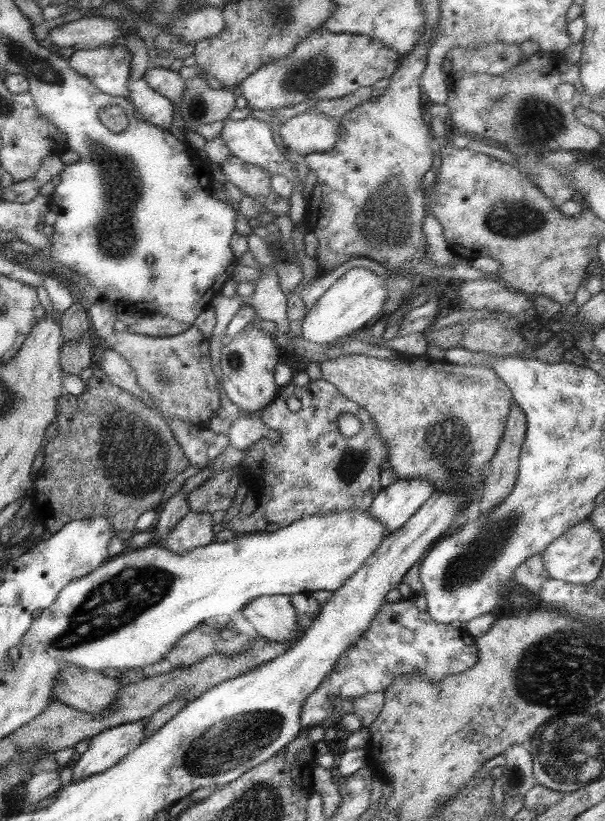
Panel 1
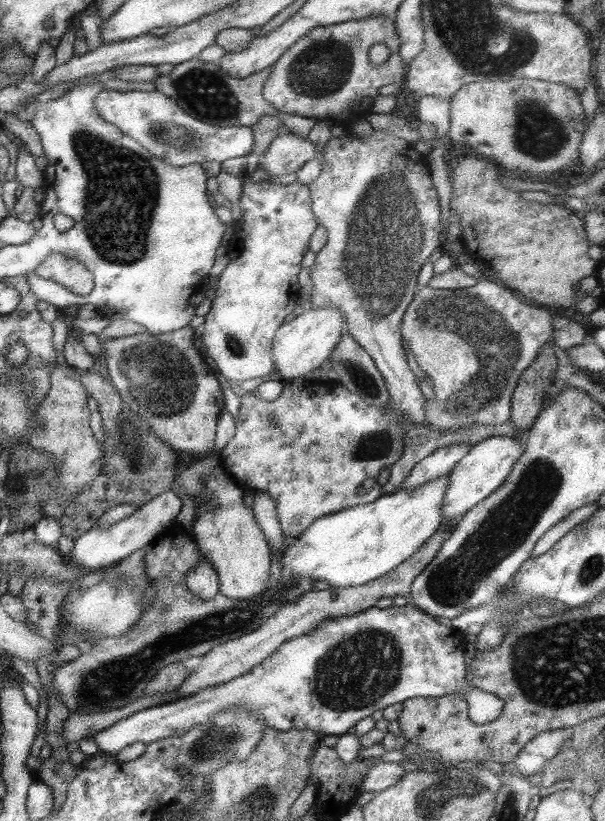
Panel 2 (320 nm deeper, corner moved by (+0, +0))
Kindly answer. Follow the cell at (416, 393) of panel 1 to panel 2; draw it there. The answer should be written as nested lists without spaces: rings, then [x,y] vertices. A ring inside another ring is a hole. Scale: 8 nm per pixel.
[[[475,258],[463,262],[459,268],[476,279],[476,284],[461,290],[435,289],[425,285],[416,290],[400,320],[400,335],[404,348],[413,354],[417,366],[427,374],[435,399],[426,400],[423,418],[433,430],[445,433],[464,429],[469,425],[497,426],[510,416],[510,400],[517,379],[537,356],[540,347],[552,334],[551,317],[547,308],[521,301],[507,287],[482,276],[475,266]]]

